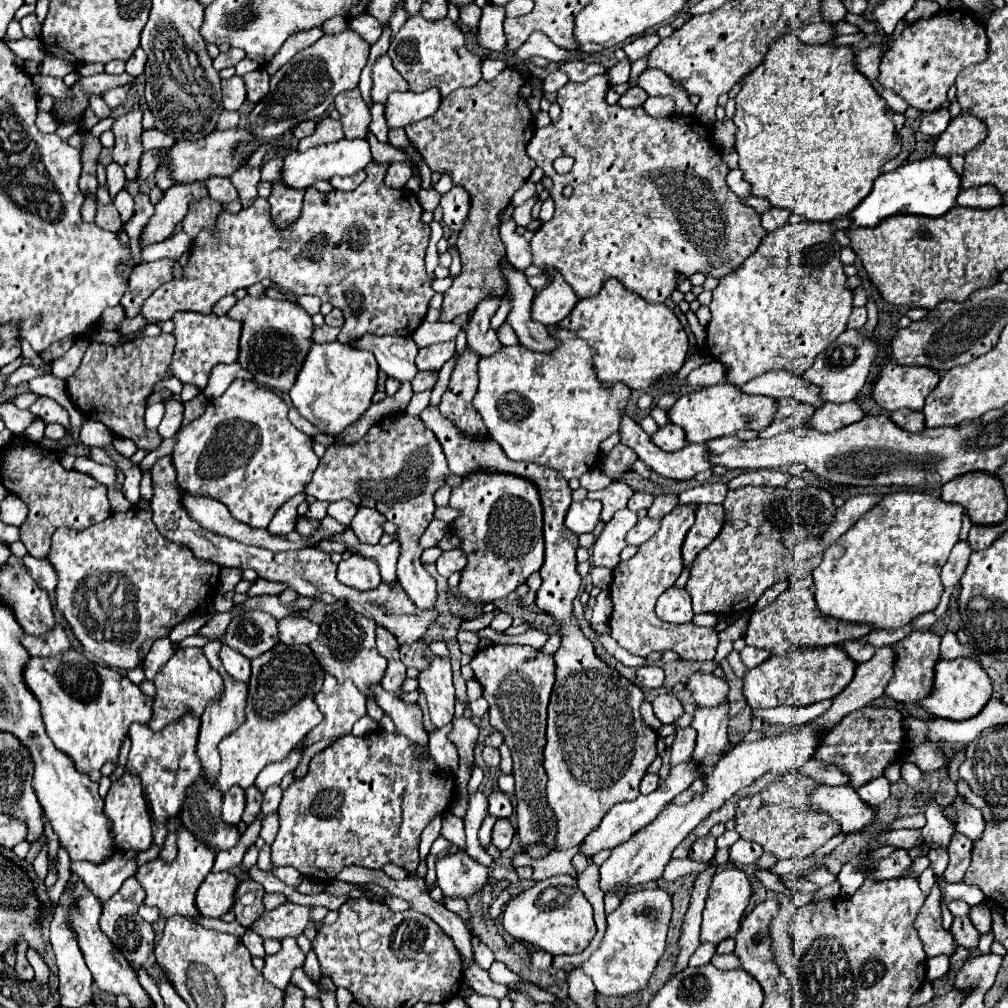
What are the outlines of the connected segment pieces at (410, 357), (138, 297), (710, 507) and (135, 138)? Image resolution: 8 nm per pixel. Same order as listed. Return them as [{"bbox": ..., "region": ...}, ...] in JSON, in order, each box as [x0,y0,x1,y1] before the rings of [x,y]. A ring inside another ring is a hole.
[{"bbox":[355,334,417,382],"region":[[[365,334],[355,344],[361,350],[369,350],[375,354],[375,360],[379,368],[401,382],[413,382],[417,376],[415,356],[417,356],[417,344],[411,340],[411,336],[373,336]]]},{"bbox":[121,260,175,318],"region":[[[157,260],[157,262],[139,264],[133,270],[133,274],[129,276],[129,288],[121,298],[121,306],[125,308],[127,318],[137,316],[149,294],[159,286],[167,284],[169,278],[173,278],[173,266],[175,260]]]},{"bbox":[683,504,725,566],"region":[[[699,504],[695,510],[695,524],[687,532],[687,538],[683,542],[683,560],[685,566],[689,566],[695,556],[709,546],[717,534],[721,532],[725,522],[725,510],[721,504]]]},{"bbox":[113,110,143,180],"region":[[[133,110],[125,116],[119,116],[113,124],[115,134],[115,148],[113,160],[125,170],[125,176],[133,180],[139,170],[139,158],[143,154],[141,146],[141,110]]]}]

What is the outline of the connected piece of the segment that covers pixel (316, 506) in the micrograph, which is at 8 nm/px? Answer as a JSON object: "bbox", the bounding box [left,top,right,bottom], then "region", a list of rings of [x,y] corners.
{"bbox":[305,502,329,520],"region":[[[313,502],[313,504],[309,504],[309,510],[305,512],[305,516],[307,516],[307,518],[323,520],[323,516],[327,514],[327,506],[329,506],[329,504],[325,504],[325,502]]]}

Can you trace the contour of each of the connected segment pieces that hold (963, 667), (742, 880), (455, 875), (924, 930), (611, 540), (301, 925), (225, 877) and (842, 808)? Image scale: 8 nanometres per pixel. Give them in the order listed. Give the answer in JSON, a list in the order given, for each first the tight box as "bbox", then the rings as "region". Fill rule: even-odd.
[{"bbox":[921,658,991,720],"region":[[[955,658],[955,660],[937,662],[933,696],[927,696],[925,700],[921,700],[921,706],[937,718],[967,720],[967,718],[977,716],[977,712],[985,708],[989,698],[991,698],[991,680],[987,672],[981,668],[981,664],[971,658]]]},{"bbox":[701,866,753,944],"region":[[[731,866],[713,876],[713,884],[709,888],[709,896],[705,900],[703,910],[703,924],[701,924],[701,942],[719,944],[725,938],[735,936],[740,927],[744,911],[747,908],[753,894],[751,882],[749,882],[743,870]]]},{"bbox":[435,848,489,898],"region":[[[459,848],[439,858],[435,862],[435,870],[443,894],[459,898],[469,898],[471,894],[481,890],[489,874],[489,868],[481,866],[477,860],[473,860],[467,852]]]},{"bbox":[915,884,957,958],"region":[[[937,884],[933,886],[931,894],[927,896],[927,900],[917,916],[915,928],[919,932],[927,958],[941,956],[941,954],[951,956],[955,952],[957,942],[953,940],[953,934],[941,926],[941,890]]]},{"bbox":[591,508,637,570],"region":[[[629,508],[619,510],[603,528],[599,538],[593,544],[591,550],[591,564],[593,566],[603,566],[613,570],[621,560],[619,554],[627,546],[625,544],[625,534],[635,526],[637,514],[631,512]]]},{"bbox":[251,900,327,940],"region":[[[285,900],[279,908],[265,912],[251,926],[251,930],[261,934],[263,938],[277,938],[277,940],[283,940],[287,936],[297,938],[309,924],[321,928],[325,916],[327,908],[323,906],[299,906]]]},{"bbox":[197,872,239,918],"region":[[[211,872],[205,884],[197,890],[197,908],[201,916],[221,918],[233,908],[233,892],[237,892],[239,878],[231,872]]]},{"bbox":[809,784,873,832],"region":[[[819,784],[811,790],[809,806],[811,810],[827,814],[833,820],[837,820],[843,832],[861,830],[873,820],[873,810],[867,804],[863,804],[863,800],[851,786],[833,788],[827,784]]]}]

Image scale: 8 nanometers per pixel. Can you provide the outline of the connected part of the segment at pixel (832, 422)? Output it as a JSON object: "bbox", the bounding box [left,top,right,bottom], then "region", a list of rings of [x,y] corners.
{"bbox":[805,400,865,432],"region":[[[851,400],[845,404],[823,404],[805,424],[817,428],[819,432],[833,432],[847,424],[859,422],[863,416],[865,412],[861,410],[861,406]]]}

